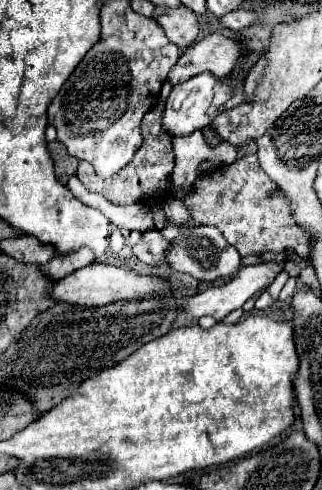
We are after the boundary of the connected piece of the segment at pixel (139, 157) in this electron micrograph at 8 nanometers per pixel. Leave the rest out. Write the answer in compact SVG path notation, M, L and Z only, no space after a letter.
M164 98L146 112L146 116L142 118L142 146L140 150L134 154L134 158L130 160L130 164L126 164L120 172L116 172L110 178L100 178L94 168L90 166L90 162L80 162L76 176L80 178L80 182L90 190L90 192L98 192L104 198L108 198L114 204L126 206L126 204L134 204L138 198L142 198L148 192L154 192L156 188L164 190L166 194L170 192L170 174L174 168L174 154L172 154L172 138L162 130L162 110L164 110Z

